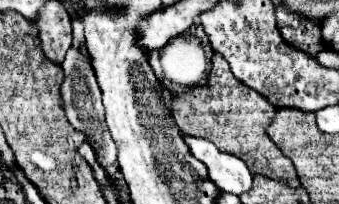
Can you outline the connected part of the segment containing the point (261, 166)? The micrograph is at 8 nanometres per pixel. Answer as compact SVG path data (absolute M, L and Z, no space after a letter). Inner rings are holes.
M214 52L206 86L192 88L192 92L194 94L178 94L172 98L172 116L180 132L206 138L214 142L222 152L238 156L246 162L252 176L264 174L266 178L288 184L290 188L302 186L292 162L284 158L284 154L280 154L280 148L276 148L276 144L266 134L266 126L274 118L276 108L268 104L266 98L238 82L232 76L230 66L222 54Z

